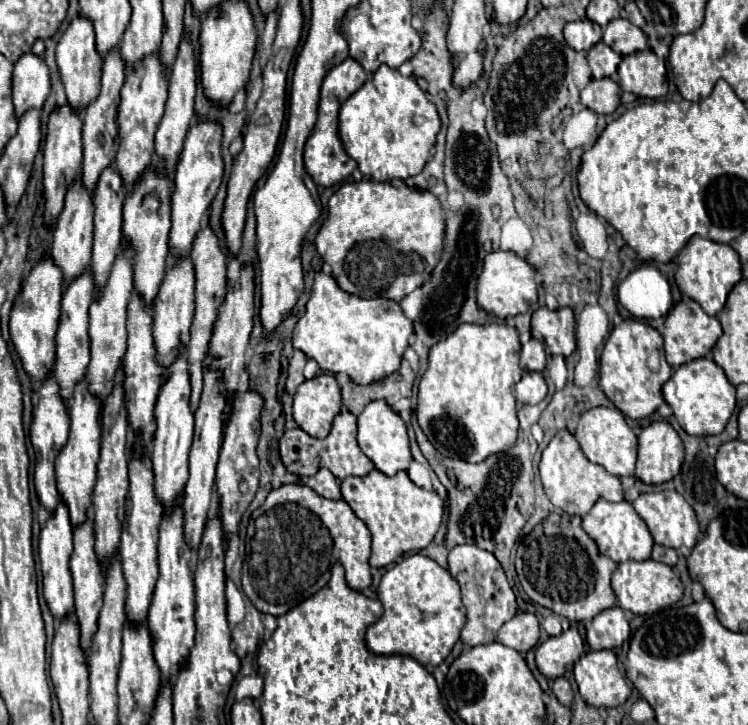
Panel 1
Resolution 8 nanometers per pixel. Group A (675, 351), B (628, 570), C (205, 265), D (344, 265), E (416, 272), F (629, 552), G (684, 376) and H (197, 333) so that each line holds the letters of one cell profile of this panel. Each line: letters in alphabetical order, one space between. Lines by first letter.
A
B
C H
D E
F
G

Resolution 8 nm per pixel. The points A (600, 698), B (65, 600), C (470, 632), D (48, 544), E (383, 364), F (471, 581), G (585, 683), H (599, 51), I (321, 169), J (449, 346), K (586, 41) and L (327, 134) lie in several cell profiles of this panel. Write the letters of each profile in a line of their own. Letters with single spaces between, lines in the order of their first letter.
A G
B D
C F
E
H
I L
J
K

